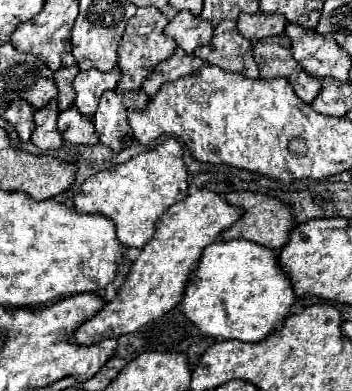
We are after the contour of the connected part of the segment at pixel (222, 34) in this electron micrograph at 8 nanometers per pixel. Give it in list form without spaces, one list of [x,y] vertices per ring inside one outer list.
[[[234,20],[220,22],[220,26],[214,28],[214,36],[210,44],[196,48],[194,54],[200,60],[208,64],[216,64],[226,72],[238,72],[252,80],[258,78],[258,66],[252,56],[252,42],[246,40],[236,30]]]

